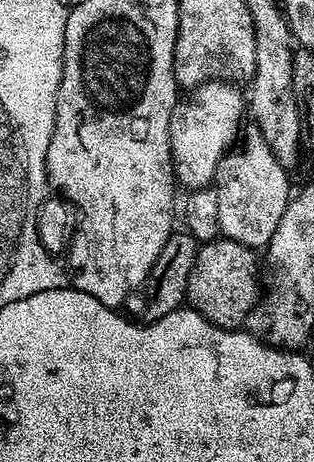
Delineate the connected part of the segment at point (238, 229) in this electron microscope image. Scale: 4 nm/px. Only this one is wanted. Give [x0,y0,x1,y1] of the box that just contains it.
[215,131,291,251]

